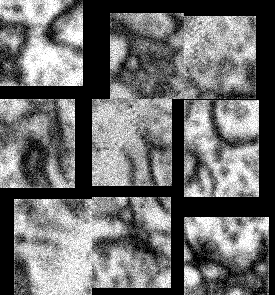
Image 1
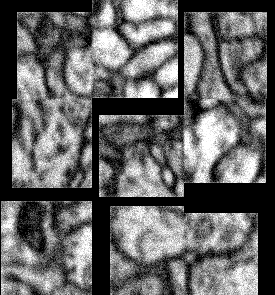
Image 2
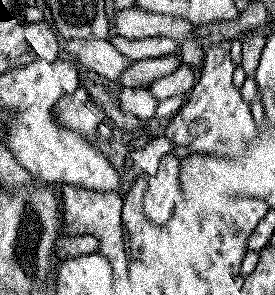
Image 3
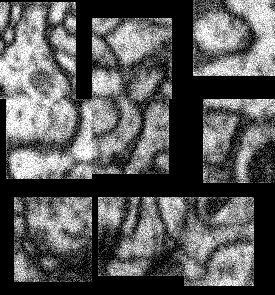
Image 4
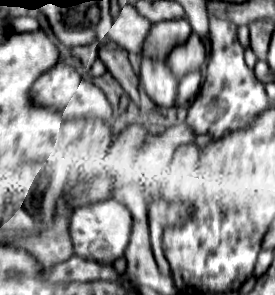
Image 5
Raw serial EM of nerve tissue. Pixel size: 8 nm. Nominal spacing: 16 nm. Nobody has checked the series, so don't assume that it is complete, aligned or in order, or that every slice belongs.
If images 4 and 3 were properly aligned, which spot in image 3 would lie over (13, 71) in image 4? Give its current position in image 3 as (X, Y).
(230, 118)

